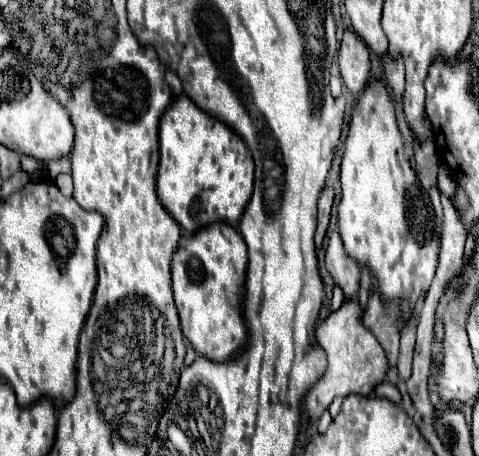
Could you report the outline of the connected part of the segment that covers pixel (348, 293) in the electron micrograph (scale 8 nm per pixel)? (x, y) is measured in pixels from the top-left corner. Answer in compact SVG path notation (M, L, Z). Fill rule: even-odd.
M332 232L330 236L324 264L328 274L334 278L334 282L342 288L344 300L356 300L360 290L360 268L344 254L338 232Z

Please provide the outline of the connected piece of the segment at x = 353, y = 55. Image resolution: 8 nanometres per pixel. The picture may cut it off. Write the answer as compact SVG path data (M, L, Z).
M354 30L344 32L340 42L338 62L346 88L352 94L360 94L370 78L370 52L364 40Z

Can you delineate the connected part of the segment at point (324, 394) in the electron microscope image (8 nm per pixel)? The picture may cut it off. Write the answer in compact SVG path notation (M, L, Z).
M346 302L336 312L332 312L324 322L318 324L314 338L316 344L326 352L328 366L320 380L306 392L302 402L302 410L308 414L310 422L314 422L324 410L328 410L336 396L346 398L350 394L372 394L374 388L384 380L388 368L382 346L378 344L376 336L362 324L362 308L358 302Z

